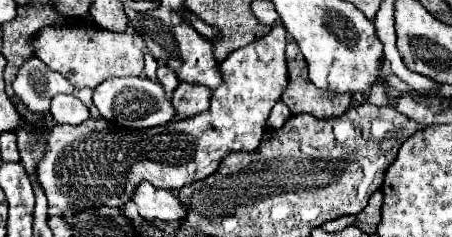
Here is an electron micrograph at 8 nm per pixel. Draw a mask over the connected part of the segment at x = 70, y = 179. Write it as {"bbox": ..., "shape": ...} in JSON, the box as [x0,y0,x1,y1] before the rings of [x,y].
{"bbox":[37,24,289,216],"shape":[[[277,24],[265,38],[231,52],[219,66],[223,84],[213,90],[209,110],[193,118],[173,120],[173,124],[153,130],[125,130],[103,118],[89,118],[77,126],[53,126],[47,154],[37,166],[37,178],[49,206],[57,206],[61,216],[103,204],[123,206],[141,180],[149,180],[155,188],[177,190],[213,174],[229,152],[255,150],[271,108],[289,84],[285,44],[287,30]]]}

